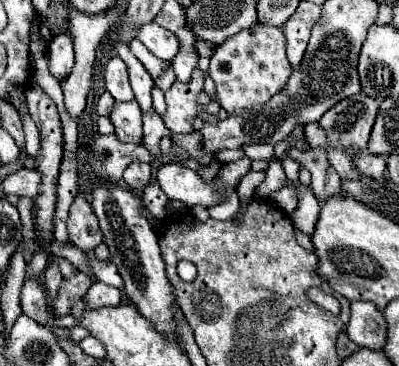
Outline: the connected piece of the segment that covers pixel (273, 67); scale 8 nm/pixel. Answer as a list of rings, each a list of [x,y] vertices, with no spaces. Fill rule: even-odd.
[[[255,24],[227,38],[215,48],[215,54],[211,56],[209,76],[217,86],[217,102],[227,110],[227,114],[243,112],[243,108],[251,108],[251,104],[267,102],[291,76],[291,64],[285,56],[281,28]]]

